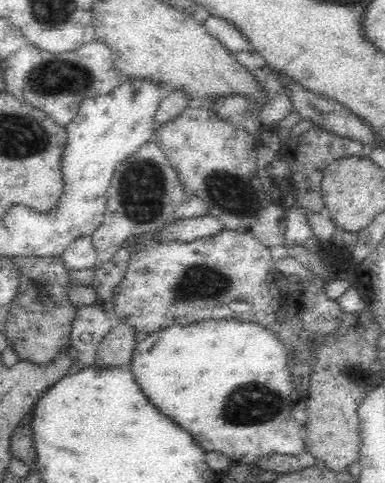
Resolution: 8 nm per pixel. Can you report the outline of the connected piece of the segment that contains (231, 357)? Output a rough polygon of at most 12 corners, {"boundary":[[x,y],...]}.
{"boundary":[[257,322],[174,325],[129,362],[207,452],[300,455],[287,348]]}

